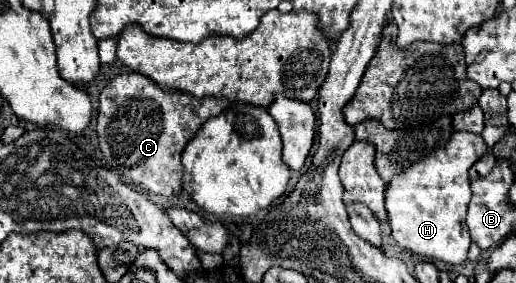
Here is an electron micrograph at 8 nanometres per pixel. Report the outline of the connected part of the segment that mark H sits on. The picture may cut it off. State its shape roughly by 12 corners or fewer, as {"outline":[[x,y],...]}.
{"outline":[[480,135],[392,177],[386,211],[402,249],[466,261],[468,169]]}

